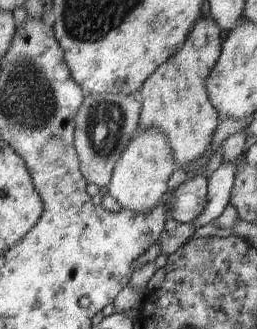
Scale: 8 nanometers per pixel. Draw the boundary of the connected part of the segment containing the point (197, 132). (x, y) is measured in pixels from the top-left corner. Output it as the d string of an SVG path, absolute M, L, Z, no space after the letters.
M199 16L185 41L169 56L149 79L142 83L137 97L141 104L141 128L157 128L165 134L172 149L177 167L197 159L211 143L220 123L217 110L211 105L205 87L207 76L222 50L221 29L211 17Z

